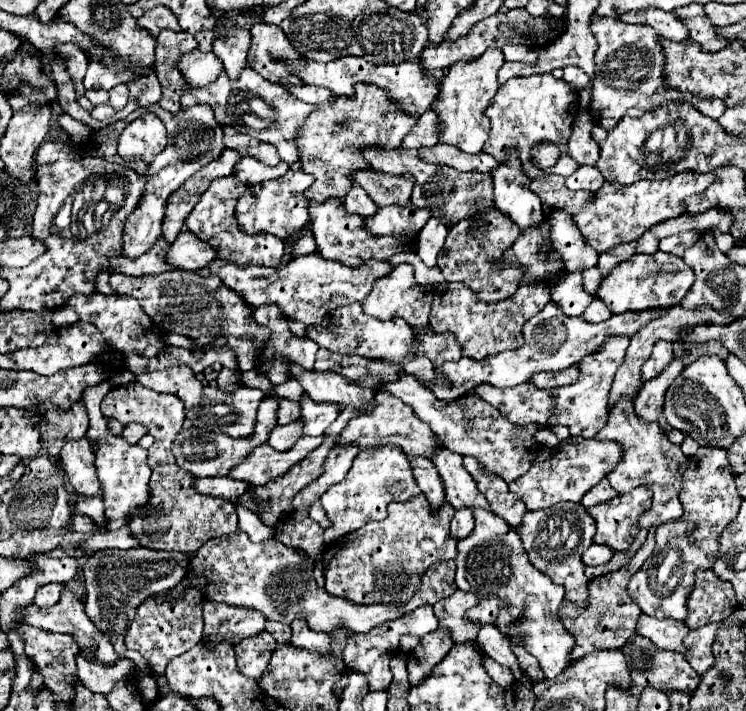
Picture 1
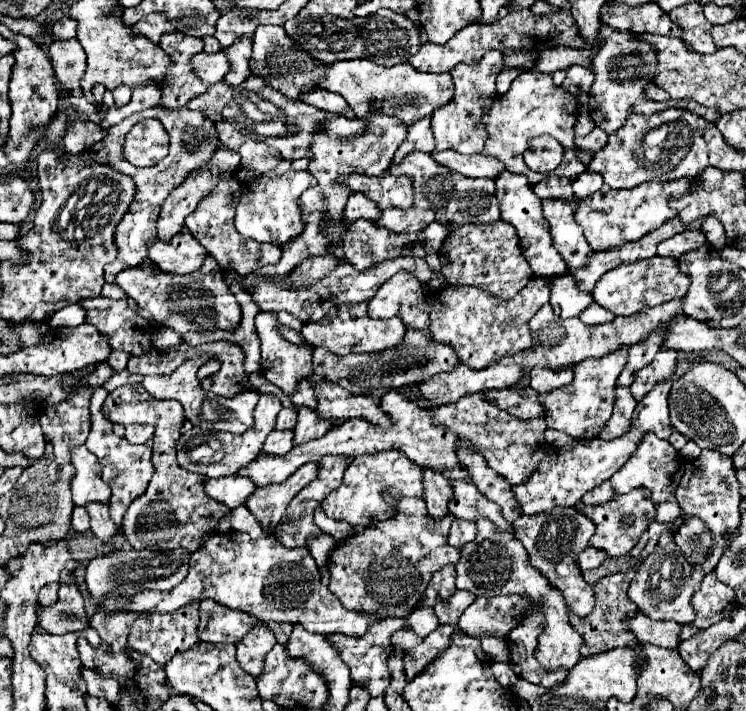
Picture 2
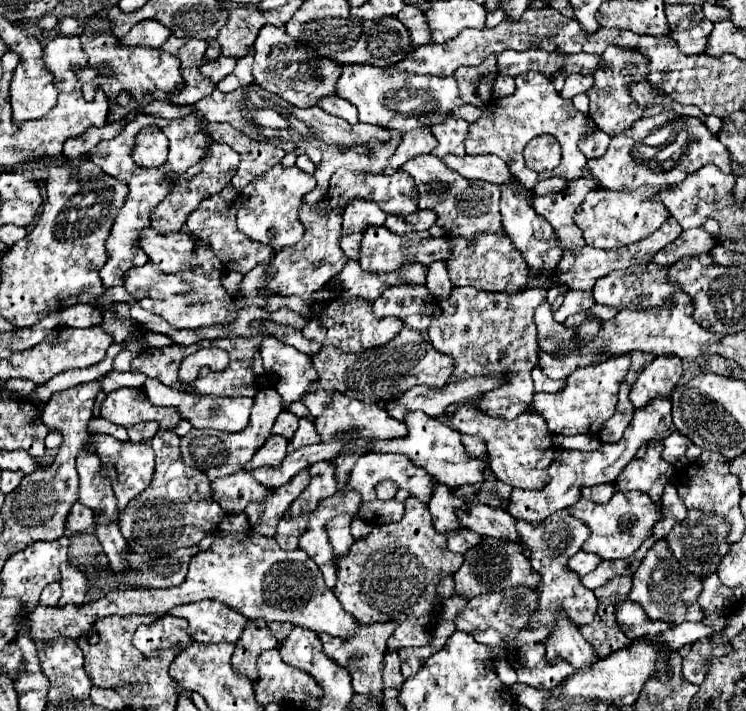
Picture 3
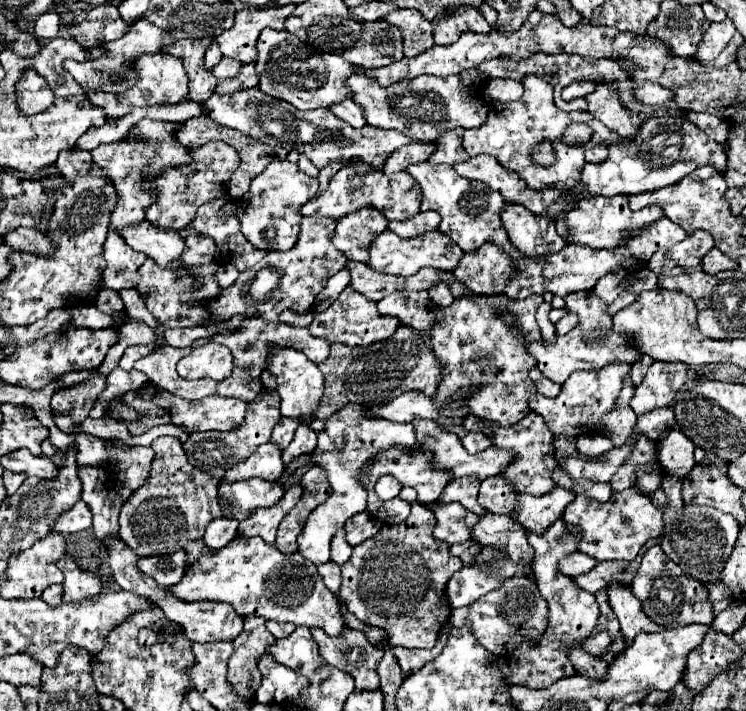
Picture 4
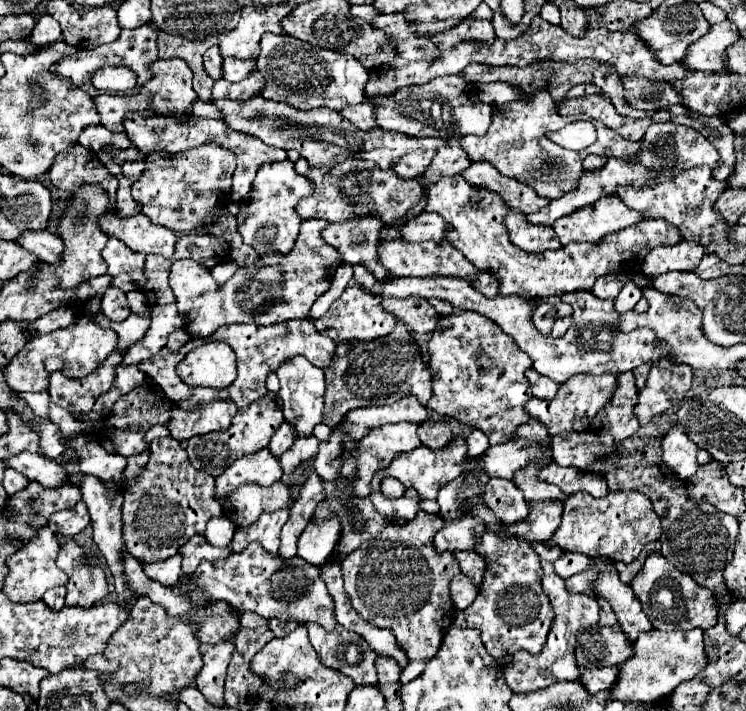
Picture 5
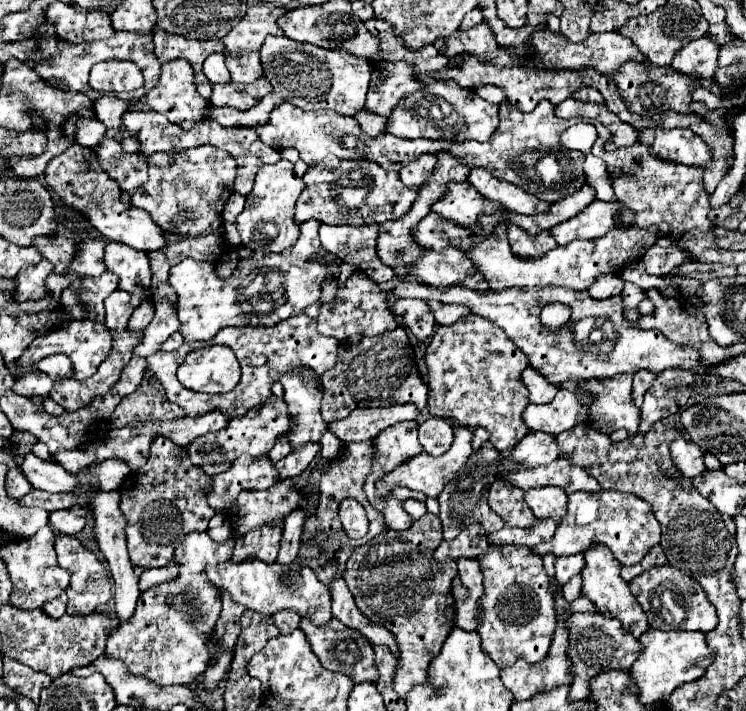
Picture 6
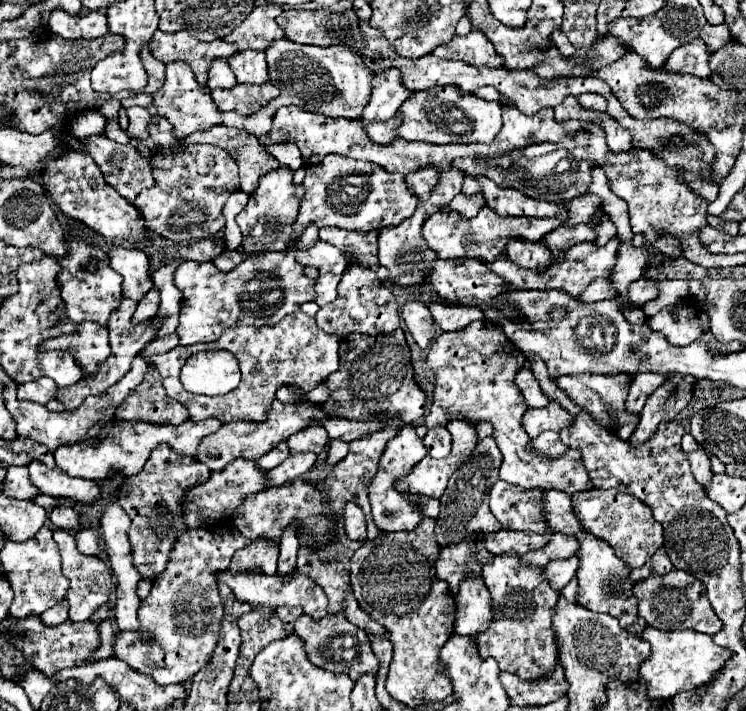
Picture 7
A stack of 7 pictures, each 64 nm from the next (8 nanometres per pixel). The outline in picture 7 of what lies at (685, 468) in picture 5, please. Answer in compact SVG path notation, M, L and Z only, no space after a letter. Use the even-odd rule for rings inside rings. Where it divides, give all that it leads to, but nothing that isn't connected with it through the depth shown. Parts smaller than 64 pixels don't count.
M694 450L694 452L686 452L686 458L688 458L688 462L690 462L690 470L692 470L694 478L696 478L700 484L708 484L708 480L712 478L708 454L706 454L704 450Z

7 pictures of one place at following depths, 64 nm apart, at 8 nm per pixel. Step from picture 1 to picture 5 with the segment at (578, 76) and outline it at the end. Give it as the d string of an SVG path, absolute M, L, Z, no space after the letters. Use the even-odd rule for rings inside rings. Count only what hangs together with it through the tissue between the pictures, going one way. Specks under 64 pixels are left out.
M576 84L576 86L572 86L572 88L568 90L566 98L568 98L568 100L572 100L572 98L582 98L582 96L594 94L594 92L596 92L596 88L594 88L592 84Z

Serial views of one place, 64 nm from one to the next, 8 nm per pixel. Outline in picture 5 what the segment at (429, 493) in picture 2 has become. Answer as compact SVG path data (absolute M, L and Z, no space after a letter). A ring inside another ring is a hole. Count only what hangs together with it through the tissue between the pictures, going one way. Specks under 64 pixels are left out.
M458 516L454 520L444 520L444 528L436 532L436 550L464 550L476 548L480 542L480 532L484 532L484 522L474 516Z

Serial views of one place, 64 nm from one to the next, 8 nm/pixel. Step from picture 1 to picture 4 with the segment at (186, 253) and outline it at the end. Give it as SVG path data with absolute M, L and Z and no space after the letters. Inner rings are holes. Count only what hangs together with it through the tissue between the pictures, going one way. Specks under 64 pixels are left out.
M148 222L138 224L136 228L124 228L120 230L120 234L130 248L144 252L152 260L156 260L160 268L174 264L186 250L186 240L180 236L180 232L156 228Z

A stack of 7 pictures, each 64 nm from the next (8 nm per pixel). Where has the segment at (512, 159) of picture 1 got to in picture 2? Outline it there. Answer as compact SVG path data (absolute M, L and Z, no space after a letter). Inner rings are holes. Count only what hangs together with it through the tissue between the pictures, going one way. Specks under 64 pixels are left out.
M500 172L500 176L496 176L496 198L500 202L500 216L502 216L502 220L508 220L516 228L516 232L520 236L520 244L524 244L524 256L526 256L528 264L532 266L534 274L536 276L562 276L562 274L566 274L566 268L564 268L564 262L560 260L560 254L552 248L550 228L548 228L548 222L542 214L542 202L532 192L528 178L514 174L514 172Z

